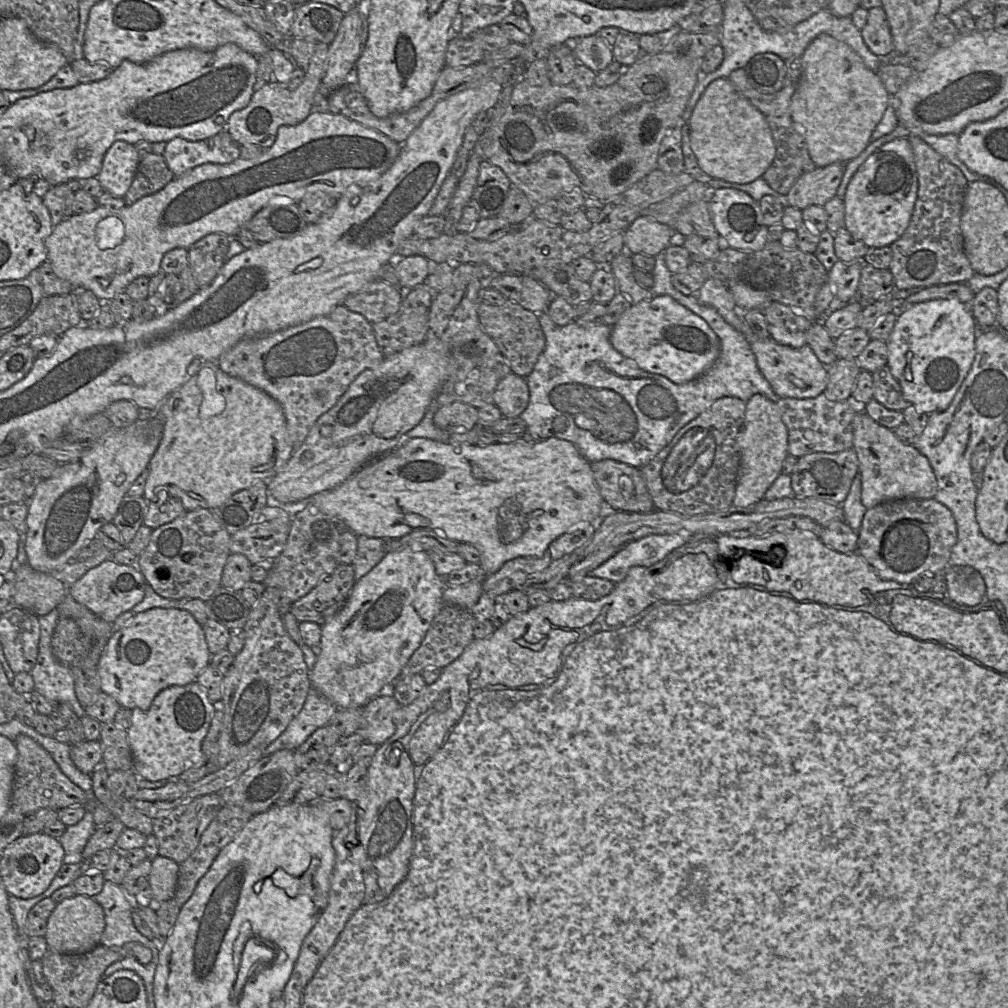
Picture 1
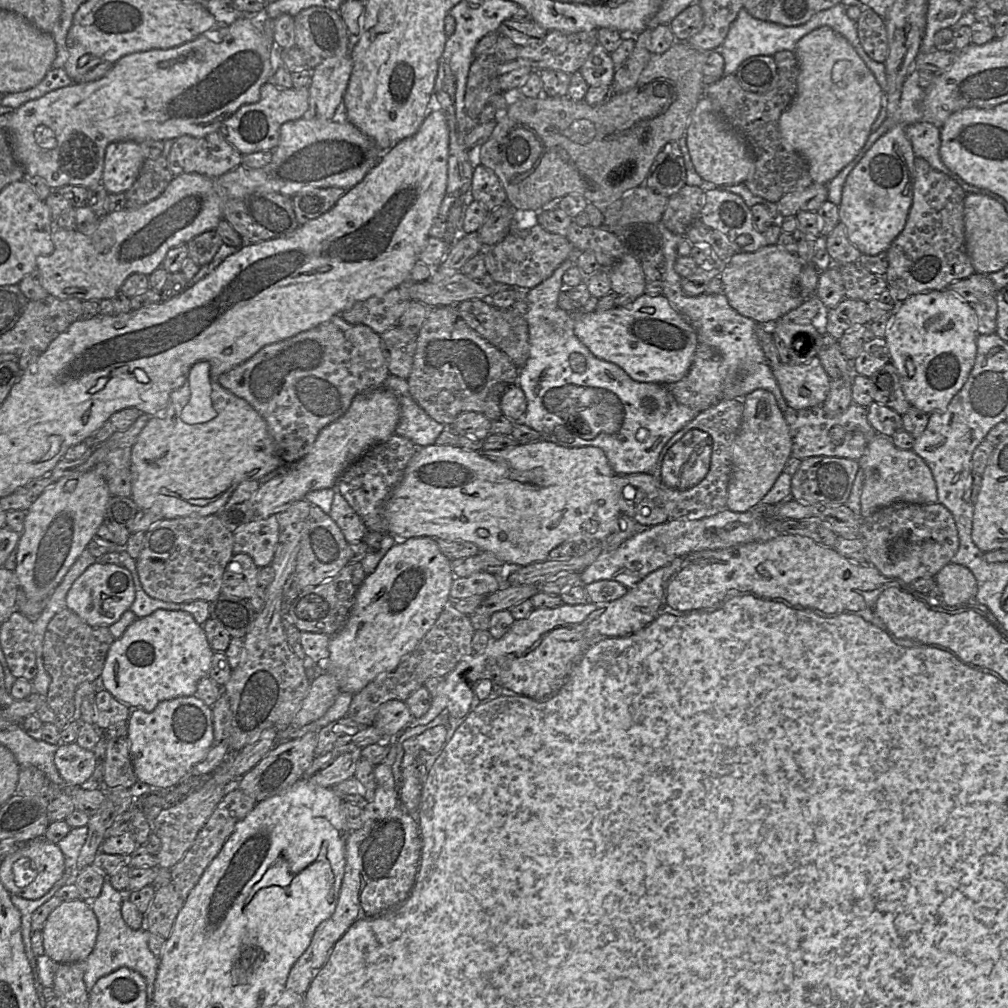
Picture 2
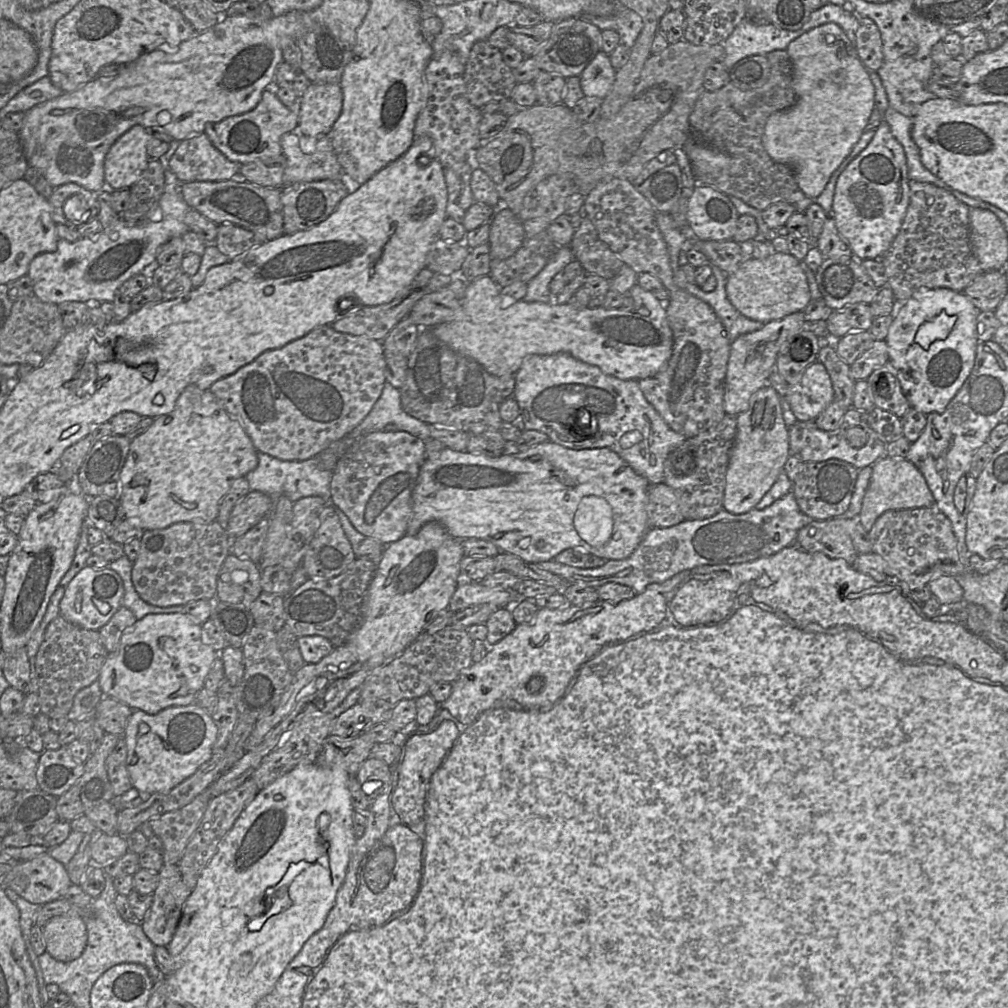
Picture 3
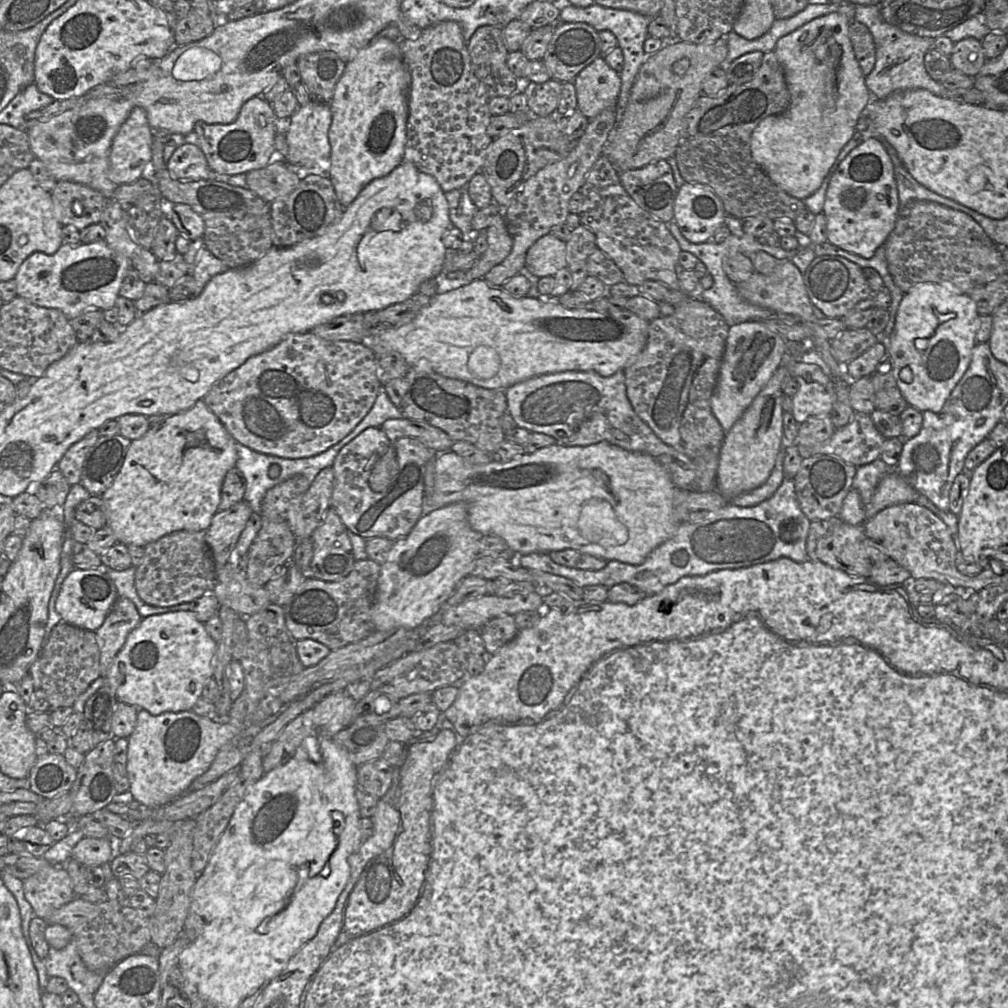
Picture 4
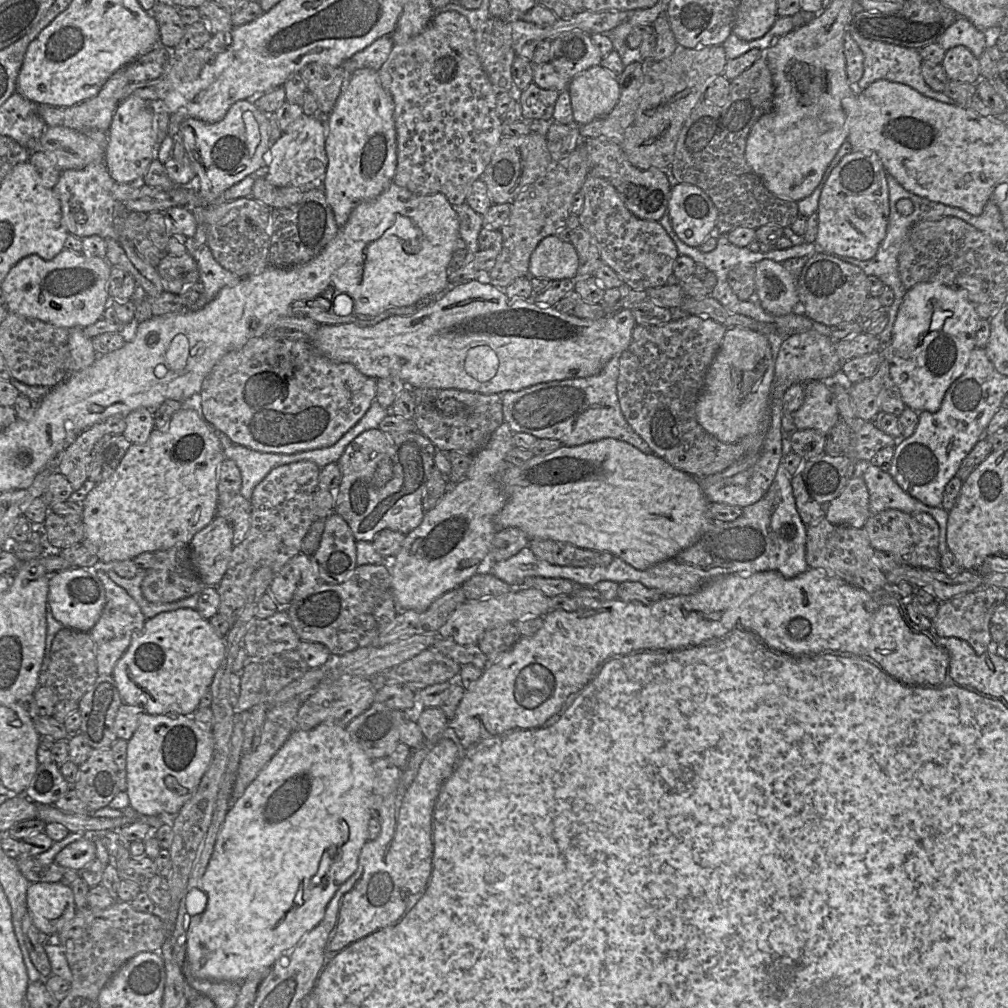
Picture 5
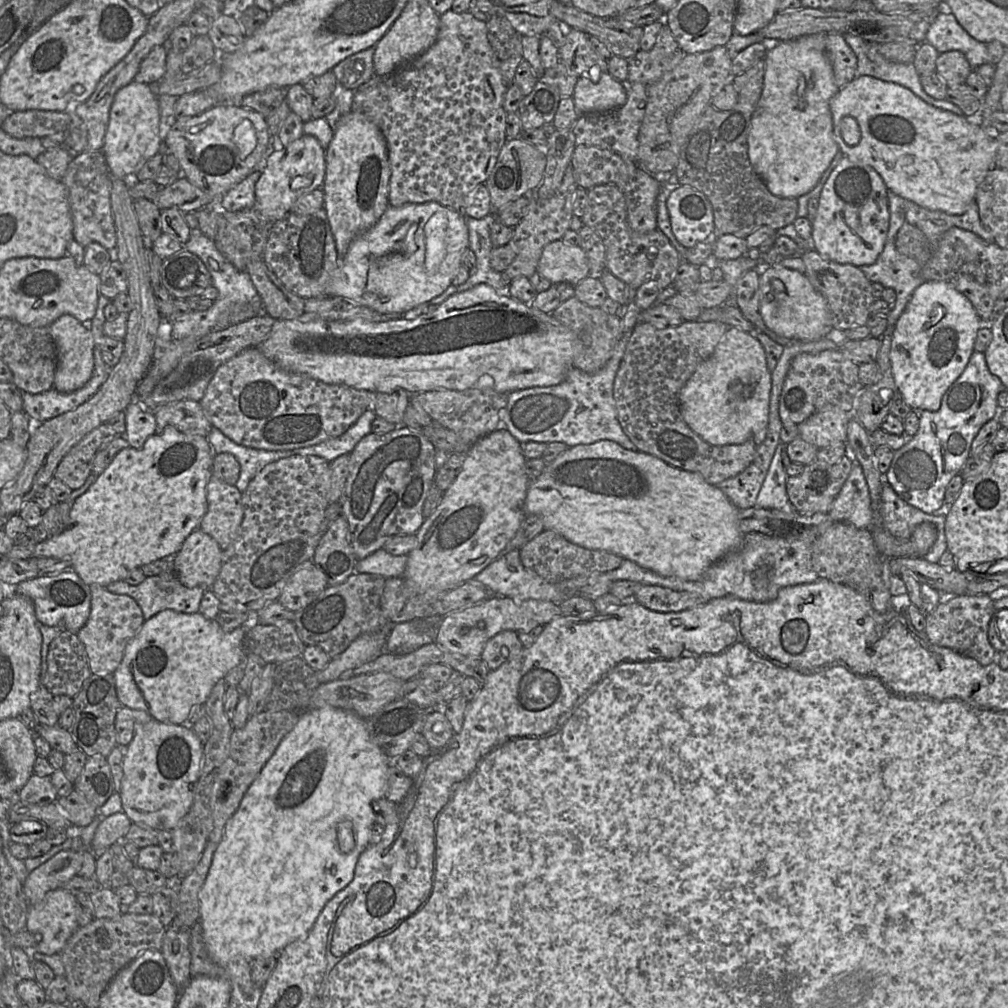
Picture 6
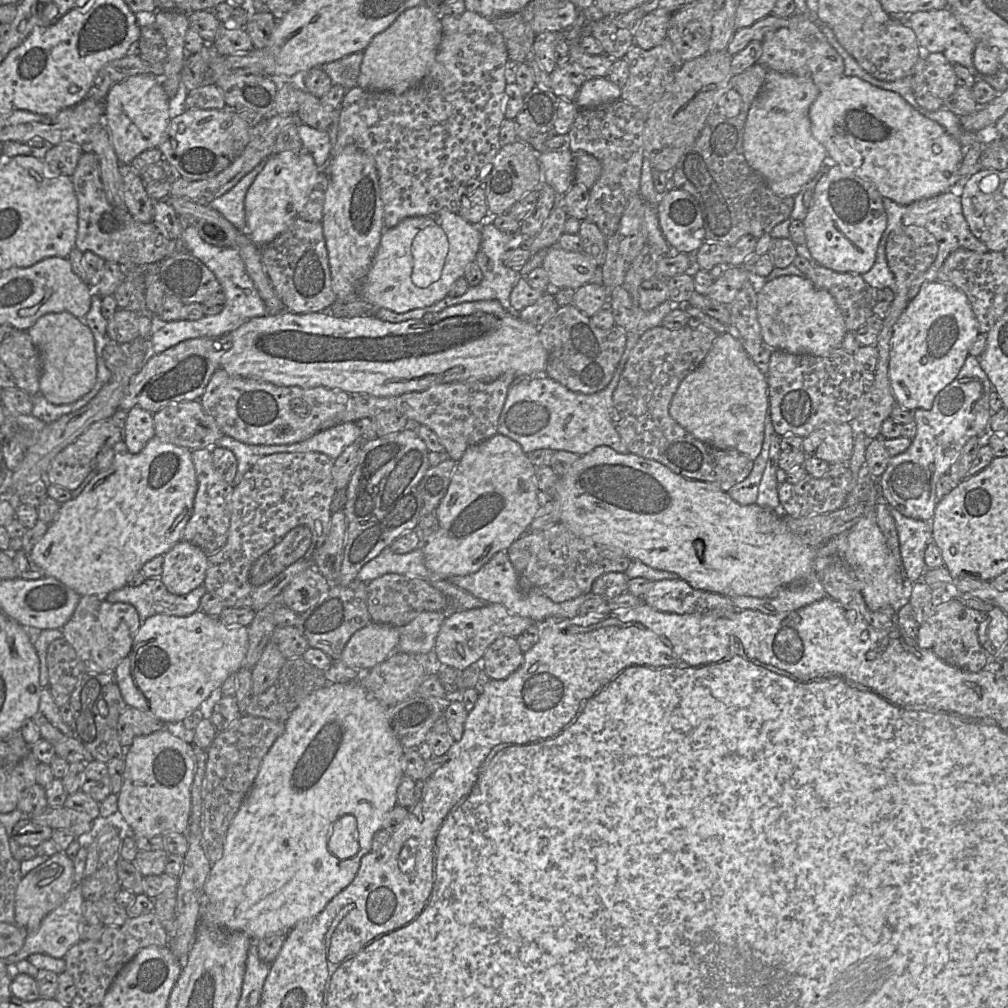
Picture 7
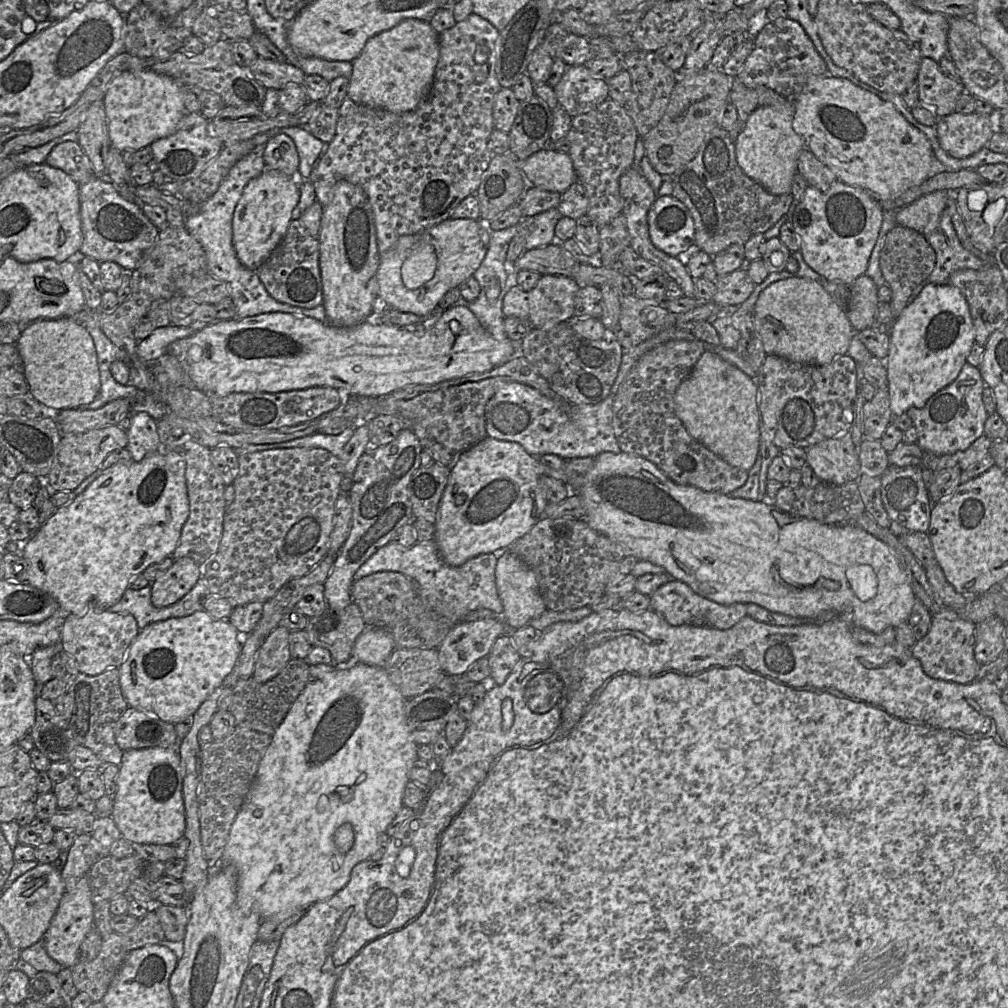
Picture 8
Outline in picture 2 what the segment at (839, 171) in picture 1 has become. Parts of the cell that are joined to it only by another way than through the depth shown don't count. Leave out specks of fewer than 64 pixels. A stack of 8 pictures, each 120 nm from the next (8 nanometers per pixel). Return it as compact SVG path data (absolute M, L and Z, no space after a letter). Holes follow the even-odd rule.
M812 182L803 190L783 195L776 203L777 211L782 217L796 216L802 211L817 212L827 197L827 185Z

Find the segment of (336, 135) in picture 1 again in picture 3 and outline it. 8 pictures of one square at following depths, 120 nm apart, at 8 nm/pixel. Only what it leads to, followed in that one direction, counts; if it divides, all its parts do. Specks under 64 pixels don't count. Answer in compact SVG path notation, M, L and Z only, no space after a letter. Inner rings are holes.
M296 126L280 139L286 159L284 185L317 180L342 180L343 171L327 135L307 136ZM165 168L165 187L158 206L156 209L151 209L140 224L131 225L119 218L95 237L79 238L74 242L58 239L57 249L54 252L43 252L35 256L27 272L33 283L33 295L44 302L56 305L71 301L85 302L88 305L113 302L116 290L126 280L142 273L150 264L157 263L156 255L163 244L173 237L182 237L190 231L185 222L190 206L182 196L182 184L183 182L169 168Z

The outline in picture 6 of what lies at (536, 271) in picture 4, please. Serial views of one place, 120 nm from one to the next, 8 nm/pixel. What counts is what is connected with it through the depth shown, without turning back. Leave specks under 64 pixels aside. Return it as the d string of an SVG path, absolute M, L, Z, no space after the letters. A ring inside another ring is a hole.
M560 239L544 247L537 271L552 284L567 282L575 286L589 276L590 266L580 246L566 244Z

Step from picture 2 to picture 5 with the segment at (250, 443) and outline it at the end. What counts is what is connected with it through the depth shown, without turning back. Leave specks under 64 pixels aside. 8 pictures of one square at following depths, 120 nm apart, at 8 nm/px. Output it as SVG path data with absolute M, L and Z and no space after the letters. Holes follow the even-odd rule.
M184 401L184 406L172 415L168 427L162 430L154 428L144 444L131 444L113 474L107 480L96 484L82 502L84 537L97 547L98 557L101 562L109 563L127 559L133 560L137 555L143 552L166 550L177 544L189 545L193 536L207 526L216 516L218 504L218 467L225 459L225 456L215 429L202 417L197 410L197 406L190 405L189 403L190 401Z

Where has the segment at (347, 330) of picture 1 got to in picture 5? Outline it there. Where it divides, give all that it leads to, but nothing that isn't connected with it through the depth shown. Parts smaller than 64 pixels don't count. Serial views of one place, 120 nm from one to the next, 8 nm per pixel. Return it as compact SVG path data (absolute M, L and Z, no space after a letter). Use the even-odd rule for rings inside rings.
M271 336L250 339L244 346L225 354L205 377L200 390L200 414L215 429L226 434L236 444L255 451L295 454L326 448L335 444L368 411L376 396L377 380L362 374L354 365L332 361L319 354L308 340L290 340Z

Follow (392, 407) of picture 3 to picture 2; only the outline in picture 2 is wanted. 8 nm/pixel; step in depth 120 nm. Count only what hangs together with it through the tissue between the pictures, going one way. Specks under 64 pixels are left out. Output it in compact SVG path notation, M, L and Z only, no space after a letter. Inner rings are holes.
M389 375L384 387L392 391L400 406L395 433L410 439L417 447L434 444L446 426L432 419L412 398L407 379Z

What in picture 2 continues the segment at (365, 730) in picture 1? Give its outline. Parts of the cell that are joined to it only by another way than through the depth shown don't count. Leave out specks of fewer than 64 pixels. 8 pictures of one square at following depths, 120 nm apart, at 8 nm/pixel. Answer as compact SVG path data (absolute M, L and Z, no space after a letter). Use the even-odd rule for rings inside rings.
M389 700L383 703L375 716L373 725L384 737L398 734L414 719L407 704L402 700Z

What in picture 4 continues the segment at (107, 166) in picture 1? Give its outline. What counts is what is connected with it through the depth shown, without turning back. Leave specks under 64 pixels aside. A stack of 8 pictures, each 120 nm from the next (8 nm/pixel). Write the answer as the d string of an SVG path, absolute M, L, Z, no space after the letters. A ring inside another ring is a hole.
M141 107L132 109L113 138L109 152L109 178L117 186L145 176L151 166L153 129Z

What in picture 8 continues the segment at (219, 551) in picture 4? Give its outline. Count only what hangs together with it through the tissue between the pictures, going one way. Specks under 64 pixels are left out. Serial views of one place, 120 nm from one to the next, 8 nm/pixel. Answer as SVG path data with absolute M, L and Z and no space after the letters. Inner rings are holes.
M175 559L173 565L152 582L153 606L161 609L175 604L190 592L200 577L200 566L193 559Z

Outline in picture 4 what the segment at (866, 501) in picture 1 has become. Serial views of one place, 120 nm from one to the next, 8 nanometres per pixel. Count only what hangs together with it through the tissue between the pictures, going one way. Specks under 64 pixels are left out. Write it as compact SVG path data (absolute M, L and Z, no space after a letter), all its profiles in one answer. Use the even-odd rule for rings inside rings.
M899 473L889 474L879 482L871 501L865 506L866 520L887 507L916 502L918 495L921 494Z

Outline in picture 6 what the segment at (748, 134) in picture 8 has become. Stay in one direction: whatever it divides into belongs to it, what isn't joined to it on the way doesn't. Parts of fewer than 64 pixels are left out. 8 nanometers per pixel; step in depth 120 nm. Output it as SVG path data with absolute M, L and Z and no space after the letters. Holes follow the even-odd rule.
M826 34L802 36L778 41L764 39L768 50L763 90L752 116L748 135L748 157L755 173L768 190L781 198L796 198L811 191L839 151L834 140L830 100L839 91L826 51Z

